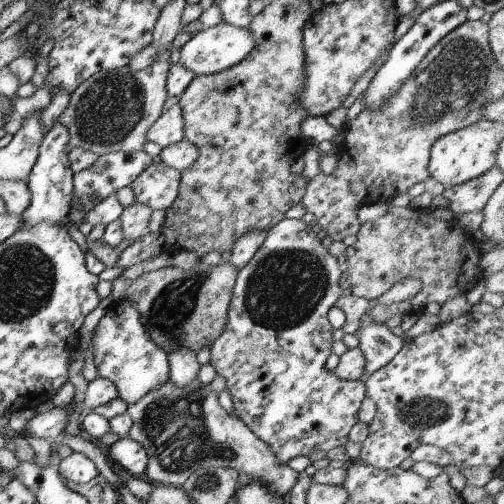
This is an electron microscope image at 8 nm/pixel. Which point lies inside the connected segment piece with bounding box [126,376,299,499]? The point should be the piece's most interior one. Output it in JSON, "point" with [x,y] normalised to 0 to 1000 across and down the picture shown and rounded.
{"point":[359,849]}

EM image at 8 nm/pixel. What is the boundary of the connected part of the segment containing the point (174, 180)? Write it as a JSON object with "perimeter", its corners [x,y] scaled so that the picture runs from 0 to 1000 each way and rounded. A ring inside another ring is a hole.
{"perimeter":[[[300,323],[256,371],[266,397],[298,415],[329,415],[351,393],[357,345],[323,323]]]}

